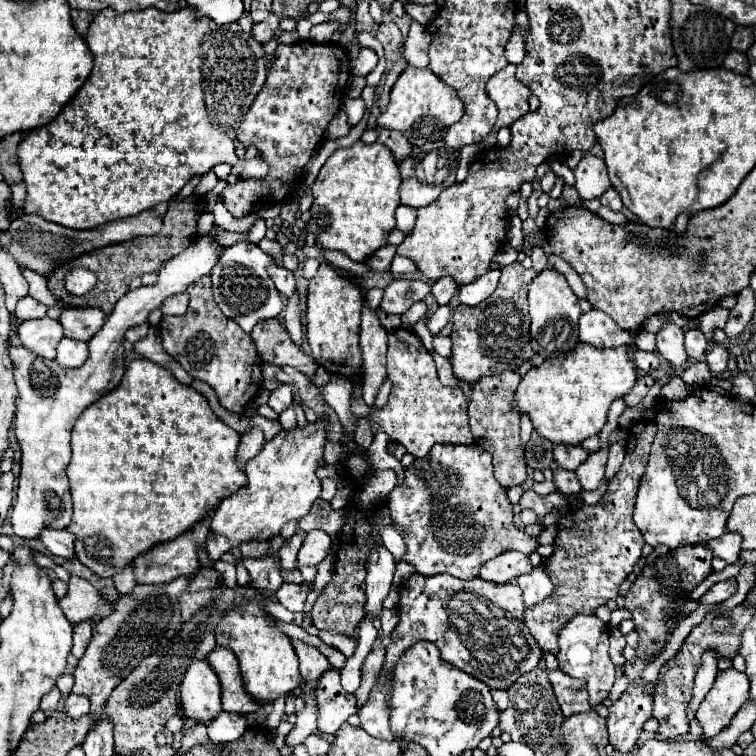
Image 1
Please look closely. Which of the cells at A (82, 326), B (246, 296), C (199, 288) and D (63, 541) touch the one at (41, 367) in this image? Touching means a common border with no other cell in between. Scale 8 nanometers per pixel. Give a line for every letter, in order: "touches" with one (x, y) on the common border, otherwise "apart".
A: touches (98, 330)
B: touches (216, 262)
C: touches (197, 280)
D: touches (51, 528)

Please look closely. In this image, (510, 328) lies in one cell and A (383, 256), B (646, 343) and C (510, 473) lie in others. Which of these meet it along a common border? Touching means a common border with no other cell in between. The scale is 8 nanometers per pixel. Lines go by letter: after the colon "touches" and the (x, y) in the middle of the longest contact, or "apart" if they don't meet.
A: apart
B: apart
C: touches (494, 375)

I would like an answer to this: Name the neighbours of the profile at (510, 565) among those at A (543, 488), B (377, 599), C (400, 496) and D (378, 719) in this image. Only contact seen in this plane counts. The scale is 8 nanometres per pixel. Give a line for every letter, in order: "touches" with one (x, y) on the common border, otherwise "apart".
A: apart
B: apart
C: touches (500, 554)
D: touches (494, 582)

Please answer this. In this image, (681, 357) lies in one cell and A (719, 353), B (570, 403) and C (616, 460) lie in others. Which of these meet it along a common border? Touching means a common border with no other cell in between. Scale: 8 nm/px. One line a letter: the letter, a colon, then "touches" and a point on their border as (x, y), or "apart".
A: apart
B: apart
C: apart

